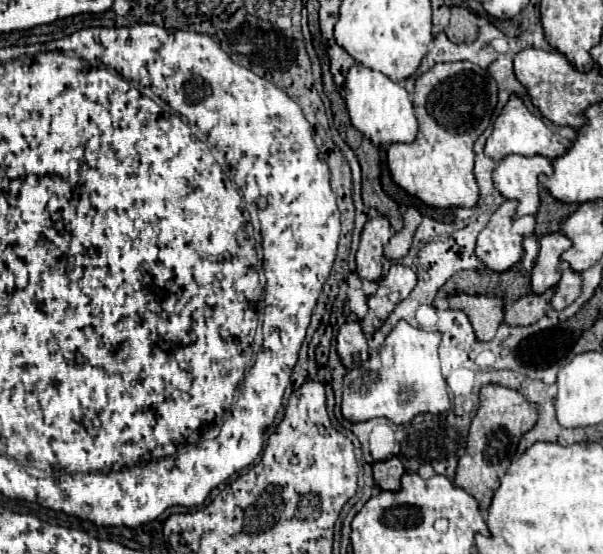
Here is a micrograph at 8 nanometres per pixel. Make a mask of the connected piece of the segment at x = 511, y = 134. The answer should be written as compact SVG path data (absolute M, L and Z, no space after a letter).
M510 96L508 104L504 106L504 110L500 112L500 116L496 118L494 122L494 130L490 134L490 138L486 140L486 146L484 146L484 154L492 160L502 160L504 156L508 154L522 154L522 156L534 156L534 154L540 154L548 160L554 160L558 156L562 156L566 152L566 148L552 140L552 130L544 124L542 118L536 118L524 104L518 96Z

